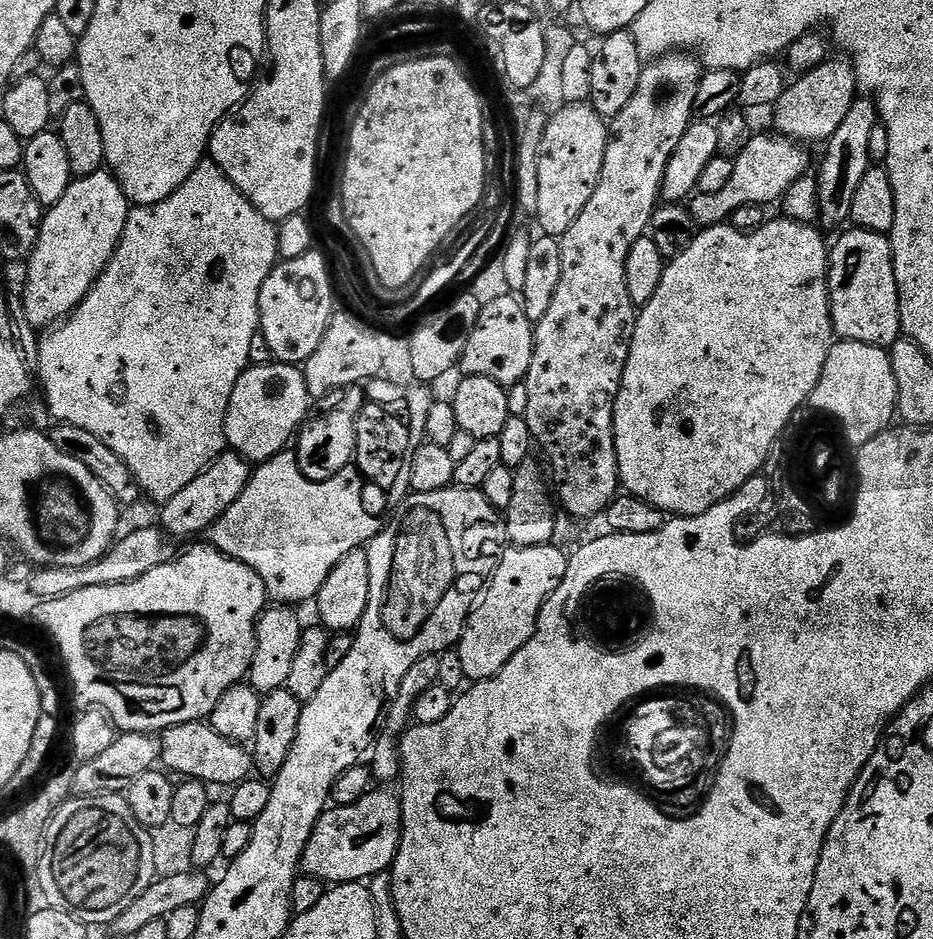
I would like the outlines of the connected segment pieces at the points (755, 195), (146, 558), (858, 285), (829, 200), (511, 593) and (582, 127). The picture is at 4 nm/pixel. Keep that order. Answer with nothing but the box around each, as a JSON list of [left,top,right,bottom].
[[690,134,809,226],[30,527,178,598],[828,227,902,350],[818,98,878,224],[458,542,569,681],[535,102,609,238]]

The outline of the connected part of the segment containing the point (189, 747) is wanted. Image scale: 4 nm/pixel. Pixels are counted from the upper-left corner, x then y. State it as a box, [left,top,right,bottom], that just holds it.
[159,722,253,786]

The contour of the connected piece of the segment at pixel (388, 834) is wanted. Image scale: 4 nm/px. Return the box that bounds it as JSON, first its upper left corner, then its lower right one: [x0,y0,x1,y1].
[303,791,403,886]

